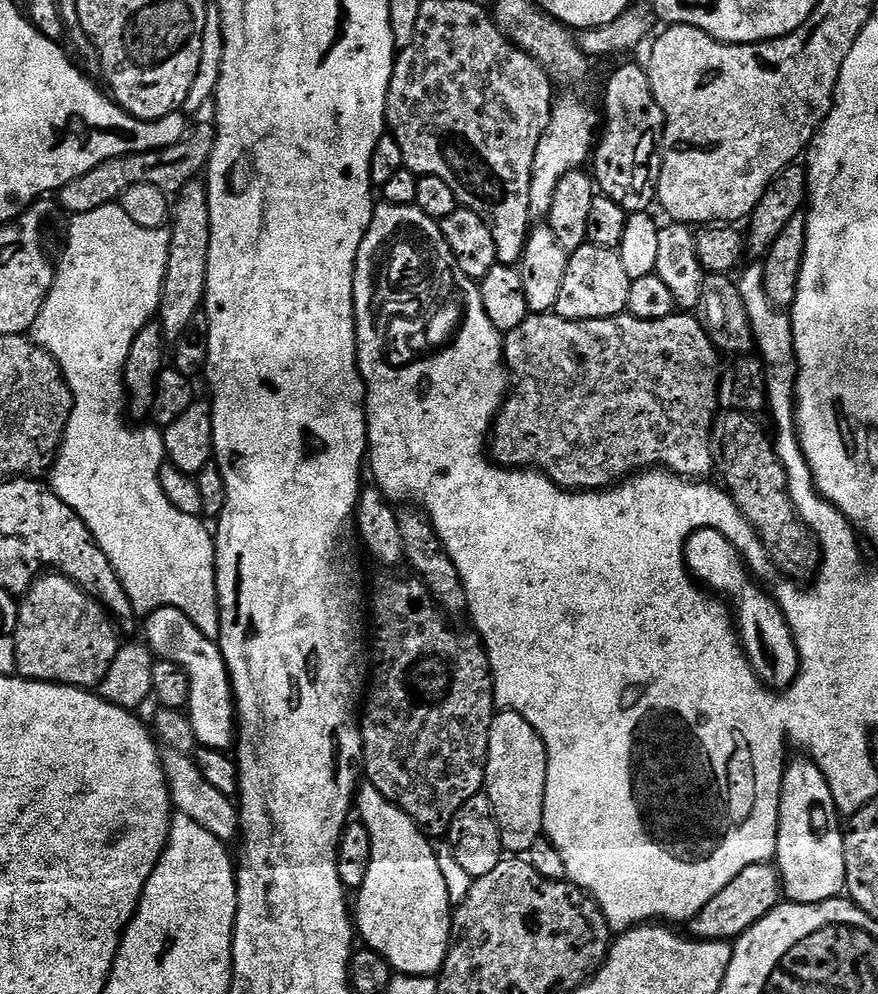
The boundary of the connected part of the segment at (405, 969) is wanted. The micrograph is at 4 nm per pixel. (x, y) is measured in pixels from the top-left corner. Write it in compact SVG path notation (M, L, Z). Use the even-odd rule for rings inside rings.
M365 783L359 789L354 808L370 830L372 843L370 871L354 896L355 931L367 947L388 959L397 973L435 977L452 942L454 905L446 890L446 878L438 870L433 841L373 784Z

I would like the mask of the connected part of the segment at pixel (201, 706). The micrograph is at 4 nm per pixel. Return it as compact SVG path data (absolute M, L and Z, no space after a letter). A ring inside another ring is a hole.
M159 608L147 620L148 647L159 659L182 666L190 678L190 702L186 715L193 726L197 745L202 748L231 749L238 735L238 721L232 695L232 678L228 674L219 643L202 634L190 618L177 608Z

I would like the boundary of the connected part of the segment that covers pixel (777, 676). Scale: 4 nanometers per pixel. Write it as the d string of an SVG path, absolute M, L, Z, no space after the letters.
M703 528L693 532L688 539L688 544L684 547L684 560L688 564L688 571L705 589L730 601L740 643L744 645L744 653L748 655L748 661L752 663L761 682L772 690L788 689L800 672L796 640L779 604L755 584L757 581L750 575L739 550L718 530Z

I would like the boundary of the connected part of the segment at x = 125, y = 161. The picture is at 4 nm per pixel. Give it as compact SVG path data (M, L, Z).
M211 123L200 124L197 128L195 125L188 135L174 146L166 146L153 152L129 152L126 156L102 162L102 166L94 166L94 170L82 174L82 178L74 178L74 182L61 188L58 199L68 214L81 216L90 210L98 210L119 201L121 194L130 186L158 186L158 190L163 192L179 194L189 182L197 179L207 169L215 141L216 129Z

